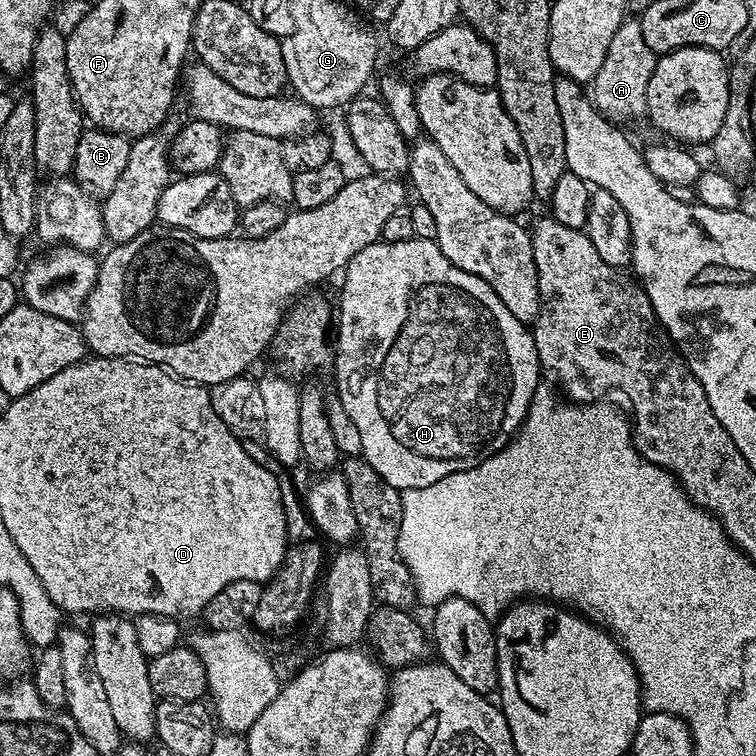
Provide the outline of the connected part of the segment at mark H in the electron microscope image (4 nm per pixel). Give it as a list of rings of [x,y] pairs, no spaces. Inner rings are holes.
[[[417,240],[386,244],[377,242],[366,246],[366,250],[358,250],[347,268],[343,269],[344,289],[340,292],[340,308],[338,304],[338,328],[340,337],[334,340],[334,369],[336,368],[335,395],[342,402],[346,414],[358,426],[362,437],[362,458],[390,486],[401,490],[430,486],[430,482],[438,482],[438,478],[446,478],[446,474],[458,474],[458,470],[470,470],[478,466],[495,452],[507,446],[509,440],[520,431],[530,402],[534,398],[536,388],[542,382],[542,369],[538,350],[534,346],[534,338],[529,325],[518,322],[506,306],[502,306],[502,298],[494,294],[494,290],[482,278],[454,266],[446,254],[437,246],[435,240]]]

